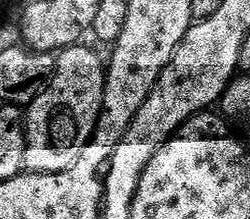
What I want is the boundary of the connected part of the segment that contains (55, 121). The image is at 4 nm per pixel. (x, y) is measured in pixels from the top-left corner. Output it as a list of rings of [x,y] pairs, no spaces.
[[[86,45],[65,48],[57,55],[57,68],[51,85],[29,104],[29,121],[24,122],[25,166],[32,174],[63,173],[83,157],[83,149],[93,141],[101,106],[105,100],[107,63]]]

